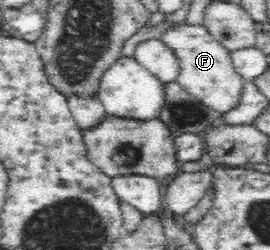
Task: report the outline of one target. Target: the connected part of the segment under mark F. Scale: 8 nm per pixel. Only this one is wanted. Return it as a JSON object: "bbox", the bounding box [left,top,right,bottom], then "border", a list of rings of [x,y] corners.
{"bbox":[160,23,245,113],"border":[[[178,23],[161,33],[160,41],[173,51],[179,72],[176,83],[190,95],[197,97],[205,105],[221,113],[239,105],[245,81],[235,72],[231,53],[217,42],[203,25]]]}

